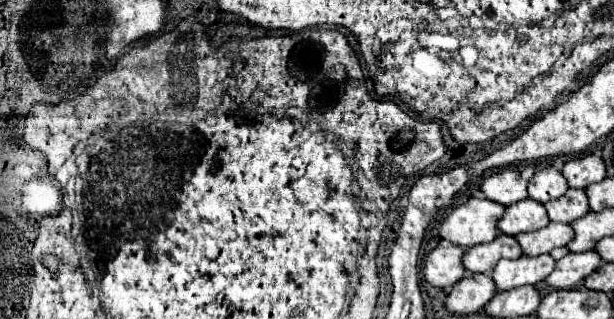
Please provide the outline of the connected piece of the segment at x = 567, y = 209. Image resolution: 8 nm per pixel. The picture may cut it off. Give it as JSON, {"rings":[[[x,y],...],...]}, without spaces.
{"rings":[[[568,190],[564,196],[560,196],[558,200],[546,202],[544,206],[548,210],[548,218],[552,222],[562,222],[562,224],[572,224],[574,220],[590,212],[588,196],[584,190]]]}

